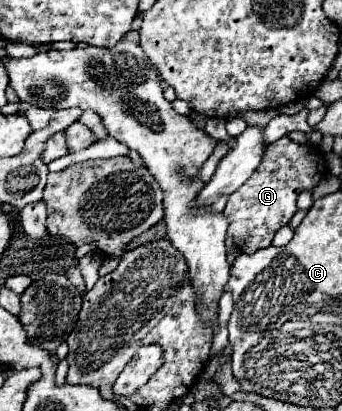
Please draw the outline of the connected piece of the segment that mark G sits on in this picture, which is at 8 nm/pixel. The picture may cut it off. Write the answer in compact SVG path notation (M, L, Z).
M281 137L267 147L267 155L259 169L249 177L235 193L229 195L225 217L229 219L229 237L243 253L255 253L271 245L273 235L291 221L297 211L297 195L305 189L313 189L323 173L323 153L307 143L295 143L289 137Z

